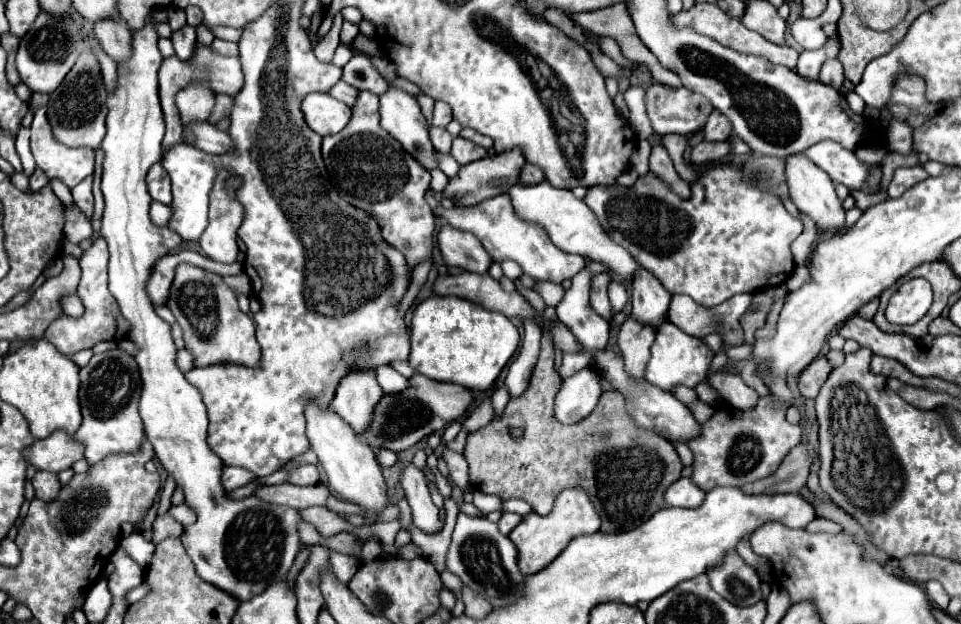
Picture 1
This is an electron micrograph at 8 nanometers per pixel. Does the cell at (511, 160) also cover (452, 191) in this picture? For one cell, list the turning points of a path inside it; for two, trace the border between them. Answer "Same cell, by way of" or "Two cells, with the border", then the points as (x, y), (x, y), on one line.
Same cell, by way of (484, 171)

